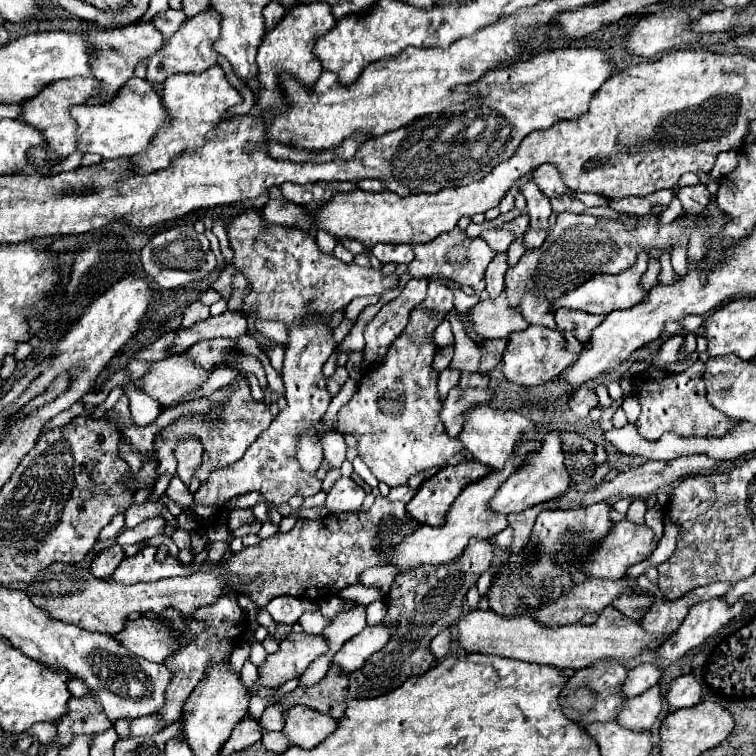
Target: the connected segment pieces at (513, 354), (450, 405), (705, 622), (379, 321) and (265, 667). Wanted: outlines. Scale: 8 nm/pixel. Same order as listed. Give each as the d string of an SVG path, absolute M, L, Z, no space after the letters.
M529 326L523 332L513 332L509 336L507 350L503 354L503 374L509 382L515 382L519 386L539 386L553 378L557 378L569 364L573 364L577 358L567 352L567 342L559 330L543 328L543 326Z
M451 388L445 402L443 402L443 410L441 410L441 422L445 424L445 430L449 436L457 436L461 432L463 426L463 416L465 410L469 410L469 406L483 406L483 404L491 404L493 400L493 392L489 388L485 390L477 390L477 388Z
M711 598L697 606L689 608L687 618L679 626L679 630L657 648L655 658L665 662L677 662L689 650L703 644L709 636L713 636L719 628L723 628L731 618L735 618L745 608L745 602L737 602L727 606L723 598Z
M413 278L407 282L403 292L389 304L385 304L379 314L365 326L365 366L377 366L389 350L393 338L397 338L407 326L409 312L425 300L427 280Z
M291 632L279 642L279 650L275 654L269 654L259 666L259 678L253 690L277 688L287 680L301 676L315 658L327 652L327 646L329 644L323 636Z

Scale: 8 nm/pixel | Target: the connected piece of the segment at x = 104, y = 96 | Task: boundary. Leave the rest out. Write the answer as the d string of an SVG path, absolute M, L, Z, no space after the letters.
M151 22L119 26L119 28L113 28L113 30L89 26L87 28L87 40L93 48L91 72L99 82L99 92L93 98L89 98L89 102L95 102L95 104L109 102L119 92L119 88L133 76L135 64L139 60L149 58L151 54L155 54L155 50L159 50L163 46L163 36Z

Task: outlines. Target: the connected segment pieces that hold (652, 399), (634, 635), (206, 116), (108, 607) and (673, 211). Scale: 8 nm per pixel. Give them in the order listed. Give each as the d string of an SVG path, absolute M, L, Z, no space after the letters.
M697 360L681 374L667 374L661 368L649 366L645 372L631 376L633 394L639 398L641 404L641 414L635 426L643 438L657 440L665 432L675 432L681 436L721 436L733 428L735 422L717 412L705 398L703 372L705 364Z
M605 606L605 610L599 614L599 620L589 626L577 622L559 628L545 628L529 616L509 618L493 610L487 612L473 610L459 620L459 644L467 652L493 654L493 656L525 660L533 664L547 664L559 670L563 668L579 670L603 658L615 658L615 660L633 658L641 654L651 640L653 640L651 634L647 634L635 620L627 620L613 606Z
M219 64L211 66L209 70L201 74L173 74L163 82L161 100L165 102L165 110L169 110L169 122L157 132L157 138L153 138L153 144L149 144L149 150L145 154L135 154L131 158L133 170L139 174L151 174L155 170L161 170L169 166L171 158L183 150L193 150L203 144L205 134L219 124L223 114L235 106L241 104L241 94L227 82L225 72Z
M55 562L41 574L37 574L37 578L33 578L27 588L27 594L35 606L41 606L41 610L45 610L55 620L75 624L99 634L117 634L131 612L161 614L165 608L173 606L185 614L193 614L197 608L213 604L221 596L221 590L225 588L227 580L229 578L221 578L219 570L211 570L197 572L189 578L165 578L151 584L141 582L125 586L117 582L97 580L89 572L89 568L83 568L79 564Z
M675 196L667 207L667 210L662 212L659 218L662 224L669 224L682 214L683 210L680 200Z

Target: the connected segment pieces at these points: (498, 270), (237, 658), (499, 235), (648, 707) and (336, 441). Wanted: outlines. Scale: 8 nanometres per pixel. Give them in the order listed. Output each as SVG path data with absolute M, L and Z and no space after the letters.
M497 254L493 258L493 262L489 264L489 268L487 268L487 274L485 274L489 298L497 298L503 292L503 288L505 288L505 272L507 272L507 256Z
M242 642L235 646L233 649L230 661L231 661L231 668L233 668L234 672L240 675L241 669L243 667L243 662L245 662L245 658L249 658L250 656L250 644L247 642Z
M499 228L499 230L483 230L479 236L489 246L507 246L509 248L509 244L515 240L515 236L511 232L507 232L507 230L503 230L503 228Z
M653 686L641 696L625 700L623 710L617 716L617 722L621 722L621 726L631 730L651 730L651 726L655 724L661 712L661 704L663 704L661 700L663 696L659 686Z
M327 432L325 436L321 436L321 444L323 444L323 457L329 462L331 469L339 469L347 452L343 436L337 432Z

